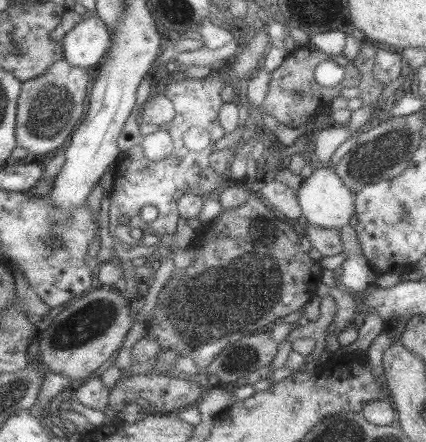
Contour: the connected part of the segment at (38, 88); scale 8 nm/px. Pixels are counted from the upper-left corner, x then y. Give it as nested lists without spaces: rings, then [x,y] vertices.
[[[66,57],[54,63],[46,74],[26,81],[21,95],[19,125],[17,129],[19,147],[35,154],[37,158],[48,155],[48,153],[53,156],[58,149],[62,149],[70,141],[70,137],[73,138],[77,129],[85,121],[84,117],[87,117],[86,103],[88,103],[88,97],[91,97],[90,85],[92,85],[92,75],[90,75],[88,68],[76,67]]]

